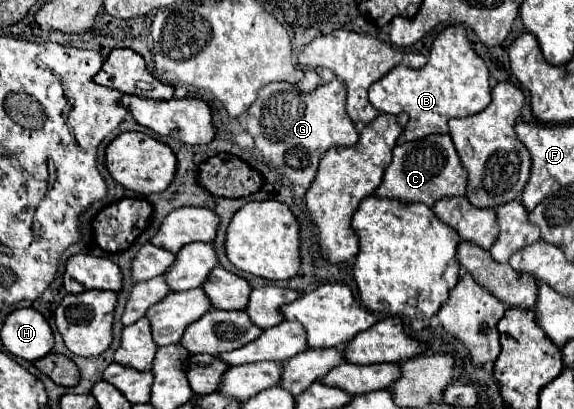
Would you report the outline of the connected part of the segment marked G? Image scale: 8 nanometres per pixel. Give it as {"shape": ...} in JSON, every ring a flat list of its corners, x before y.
{"shape":[[335,81,335,87,329,87,329,83,319,85,311,93,303,93,289,83,269,83,267,87,263,87,263,91,259,91,257,101,247,111,247,133,255,139,255,149,269,163,275,163,275,167,285,173,291,185,299,185,303,189,309,189,311,181,315,179,319,159,325,155,327,149,337,145,353,147,357,143,357,129,345,113,345,85,339,81]]}

